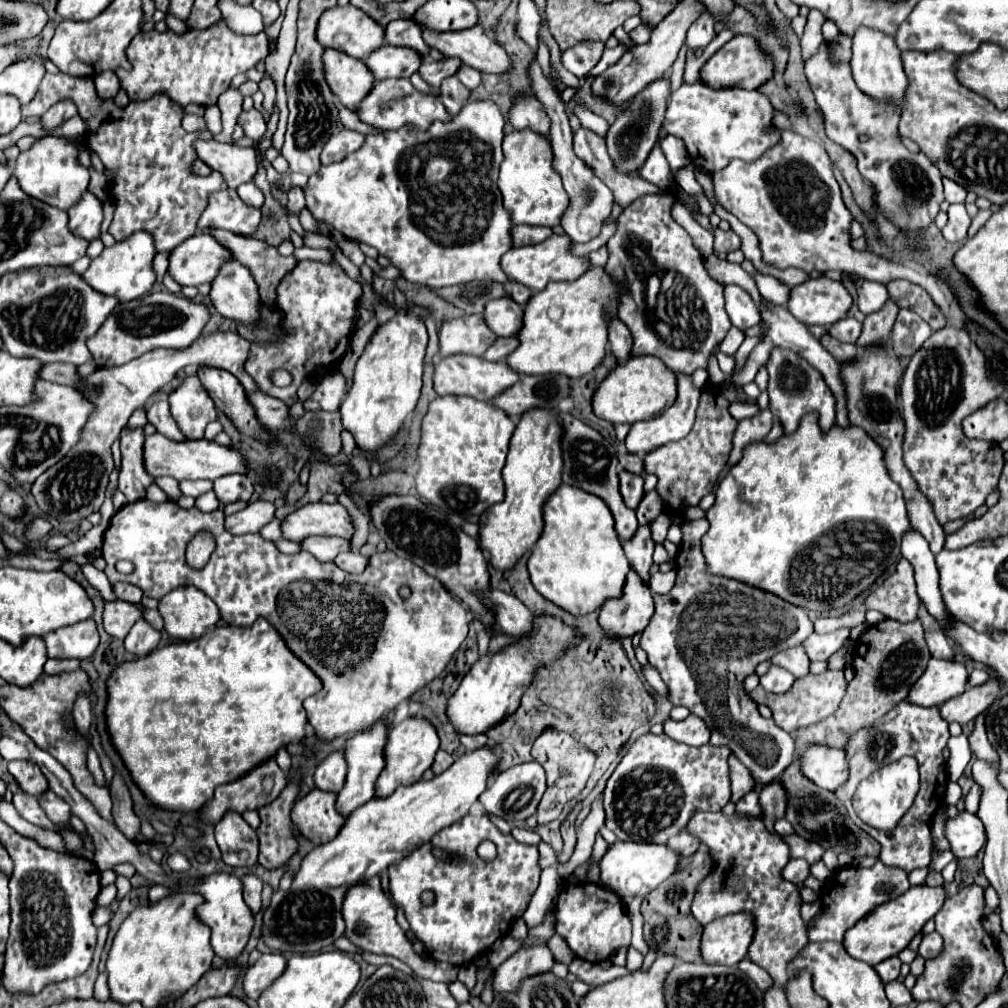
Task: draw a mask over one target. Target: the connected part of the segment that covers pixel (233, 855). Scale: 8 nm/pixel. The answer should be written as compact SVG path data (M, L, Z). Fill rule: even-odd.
M227 812L215 824L215 838L223 854L223 862L229 866L255 866L259 844L255 830L241 818L239 812ZM243 852L249 856L243 858Z

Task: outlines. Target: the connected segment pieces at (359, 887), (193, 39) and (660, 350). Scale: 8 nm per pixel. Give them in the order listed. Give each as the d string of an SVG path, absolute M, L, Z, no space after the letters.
M379 876L375 878L369 878L369 880L361 880L357 882L355 886L351 886L351 890L345 894L345 900L343 900L343 920L347 924L347 938L367 950L367 952L373 952L373 954L389 954L389 956L395 956L399 958L401 962L409 964L419 976L423 978L429 978L433 982L445 982L445 984L451 984L455 978L457 978L457 972L459 972L459 980L469 988L473 990L475 986L475 972L477 968L475 966L463 966L461 970L457 966L451 966L451 964L443 964L443 962L431 962L431 964L425 964L423 958L413 950L413 946L409 944L409 940L405 938L405 932L399 928L397 920L395 920L395 908L391 904L391 900L383 894L381 890L381 882L379 882Z
M219 22L207 30L187 30L183 36L177 36L171 30L153 30L139 32L131 40L131 46L127 48L129 68L119 68L115 74L131 100L143 100L163 92L181 106L211 106L217 102L219 94L229 88L235 74L245 74L255 68L257 62L267 58L267 54L269 48L265 32L257 36L239 36L231 32L225 22Z
M643 196L621 212L617 232L607 242L609 260L605 268L621 284L619 318L633 334L633 356L651 354L661 358L677 374L693 374L697 368L707 368L731 322L723 308L723 286L707 274L703 256L693 246L691 236L671 218L671 196Z

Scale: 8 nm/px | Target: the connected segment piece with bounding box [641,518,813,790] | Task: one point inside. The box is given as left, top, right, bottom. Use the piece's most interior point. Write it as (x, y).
(704, 655)

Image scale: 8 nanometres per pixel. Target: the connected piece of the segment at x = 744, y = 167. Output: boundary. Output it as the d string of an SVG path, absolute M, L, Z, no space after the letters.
M781 132L781 142L779 146L775 146L775 150L769 150L769 154L763 154L759 162L751 162L751 164L739 162L739 160L731 162L727 170L713 174L713 184L715 184L715 194L717 194L719 204L757 234L761 250L763 250L763 260L775 268L793 266L805 272L839 270L839 272L859 274L867 280L875 280L881 284L887 284L891 278L905 278L919 286L927 286L927 292L935 290L933 276L925 272L921 274L903 262L887 260L887 258L867 254L867 252L855 252L849 246L849 224L853 218L841 200L841 190L831 170L831 160L825 148L817 144L815 140L803 138L795 132Z

